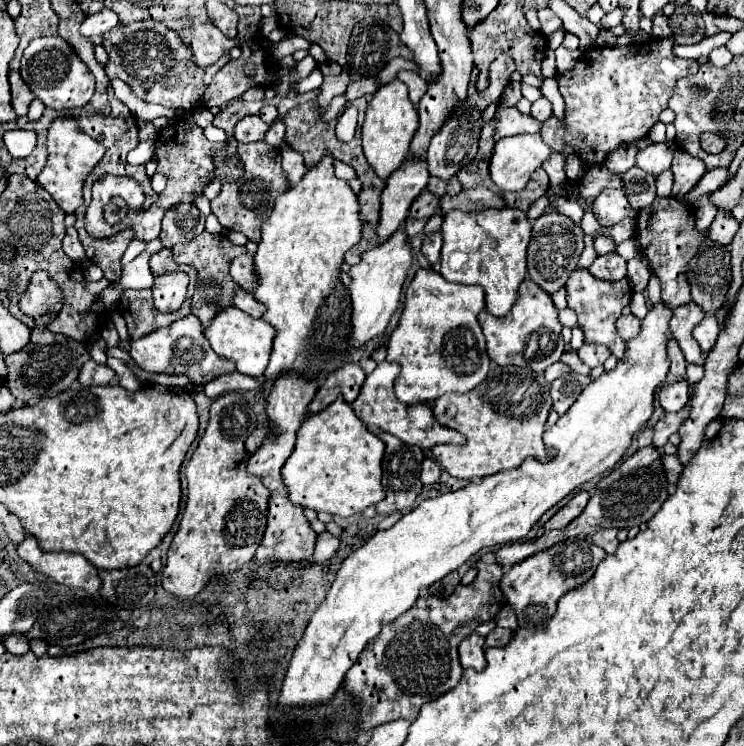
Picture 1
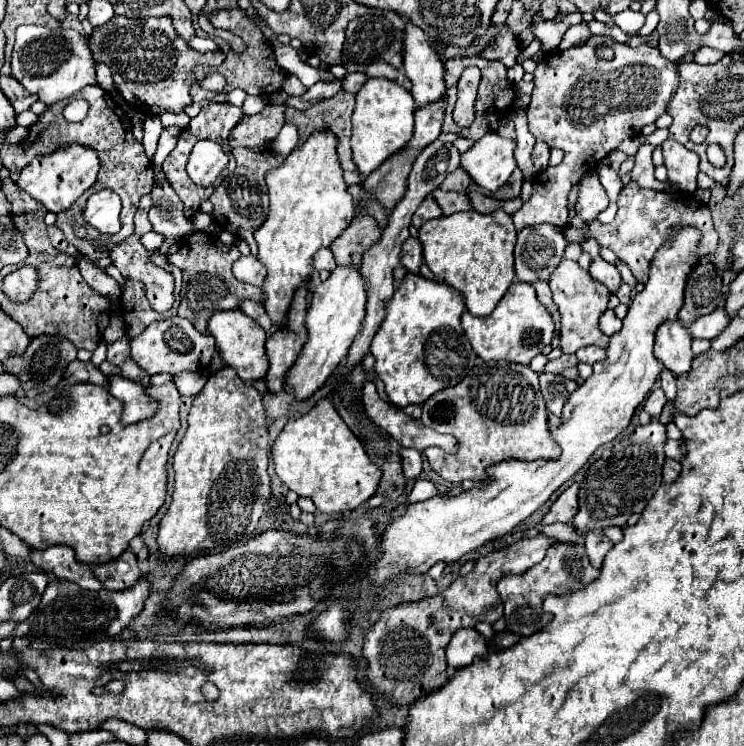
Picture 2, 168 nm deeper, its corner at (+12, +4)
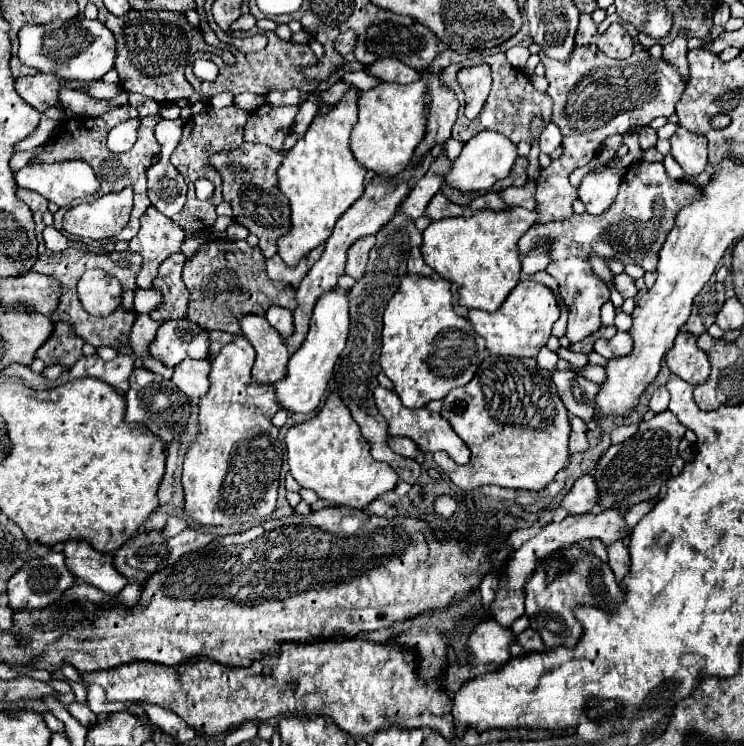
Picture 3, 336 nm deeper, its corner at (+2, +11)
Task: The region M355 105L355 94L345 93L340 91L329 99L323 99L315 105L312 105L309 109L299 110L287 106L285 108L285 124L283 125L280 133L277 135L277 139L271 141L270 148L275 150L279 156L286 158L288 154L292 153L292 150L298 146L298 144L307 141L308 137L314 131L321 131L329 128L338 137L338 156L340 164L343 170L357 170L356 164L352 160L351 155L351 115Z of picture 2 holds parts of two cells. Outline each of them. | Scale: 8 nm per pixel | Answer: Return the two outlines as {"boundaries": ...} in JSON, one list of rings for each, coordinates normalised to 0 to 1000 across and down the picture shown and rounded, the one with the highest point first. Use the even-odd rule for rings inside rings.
{"boundaries":[[[[457,122],[442,133],[434,133],[415,146],[402,147],[386,142],[383,165],[397,168],[402,176],[402,193],[413,189],[422,176],[442,172],[454,184],[454,209],[461,228],[480,228],[472,208],[472,154],[477,126]]],[[[383,165],[372,181],[372,186],[364,189],[363,198],[375,209],[384,212],[387,206],[402,193],[402,176],[397,168]]]]}

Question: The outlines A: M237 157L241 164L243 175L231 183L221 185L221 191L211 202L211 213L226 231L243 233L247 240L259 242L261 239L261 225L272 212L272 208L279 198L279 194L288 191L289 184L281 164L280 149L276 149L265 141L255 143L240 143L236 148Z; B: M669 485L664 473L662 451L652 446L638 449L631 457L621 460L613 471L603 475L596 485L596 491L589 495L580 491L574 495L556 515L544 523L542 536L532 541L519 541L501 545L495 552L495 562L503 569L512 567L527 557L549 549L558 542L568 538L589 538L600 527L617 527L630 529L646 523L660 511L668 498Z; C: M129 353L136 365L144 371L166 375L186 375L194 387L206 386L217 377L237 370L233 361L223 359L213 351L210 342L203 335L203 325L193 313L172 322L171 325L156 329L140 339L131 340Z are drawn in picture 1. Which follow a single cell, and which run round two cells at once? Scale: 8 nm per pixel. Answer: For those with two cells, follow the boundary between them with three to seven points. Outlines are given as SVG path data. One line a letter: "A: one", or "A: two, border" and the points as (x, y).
A: one
B: two, border (590, 496), (576, 518), (561, 528), (554, 528), (545, 532)
C: one

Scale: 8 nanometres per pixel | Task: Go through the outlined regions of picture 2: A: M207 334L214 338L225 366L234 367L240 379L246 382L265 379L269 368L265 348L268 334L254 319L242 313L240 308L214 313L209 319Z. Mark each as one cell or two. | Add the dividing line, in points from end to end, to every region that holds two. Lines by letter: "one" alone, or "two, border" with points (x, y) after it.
A: one

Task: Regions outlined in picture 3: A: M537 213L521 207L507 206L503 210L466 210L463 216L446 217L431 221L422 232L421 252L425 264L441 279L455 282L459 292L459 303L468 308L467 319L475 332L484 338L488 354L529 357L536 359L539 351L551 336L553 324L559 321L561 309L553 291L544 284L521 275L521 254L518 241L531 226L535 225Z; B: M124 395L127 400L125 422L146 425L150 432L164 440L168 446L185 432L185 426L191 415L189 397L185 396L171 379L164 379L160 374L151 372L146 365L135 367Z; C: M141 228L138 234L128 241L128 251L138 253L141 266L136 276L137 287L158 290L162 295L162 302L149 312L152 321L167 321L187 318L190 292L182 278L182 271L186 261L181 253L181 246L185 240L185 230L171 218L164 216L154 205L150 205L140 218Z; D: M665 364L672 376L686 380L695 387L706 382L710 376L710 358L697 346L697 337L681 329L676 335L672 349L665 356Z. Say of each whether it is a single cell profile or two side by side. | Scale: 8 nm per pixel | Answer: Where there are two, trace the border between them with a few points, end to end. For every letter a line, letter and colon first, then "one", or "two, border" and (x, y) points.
A: two, border (522, 277), (494, 311), (476, 308), (469, 309)
B: one
C: two, border (180, 251), (172, 253), (157, 269), (157, 273), (151, 279), (151, 286)
D: one

